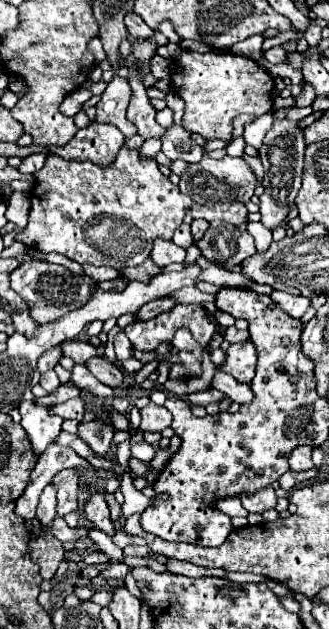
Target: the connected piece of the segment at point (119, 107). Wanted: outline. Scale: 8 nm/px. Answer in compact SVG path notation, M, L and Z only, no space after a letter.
M115 77L105 93L101 95L101 101L97 103L97 123L111 123L115 125L125 137L131 137L137 133L137 129L127 121L125 111L129 105L129 97L131 97L131 87L125 79Z

